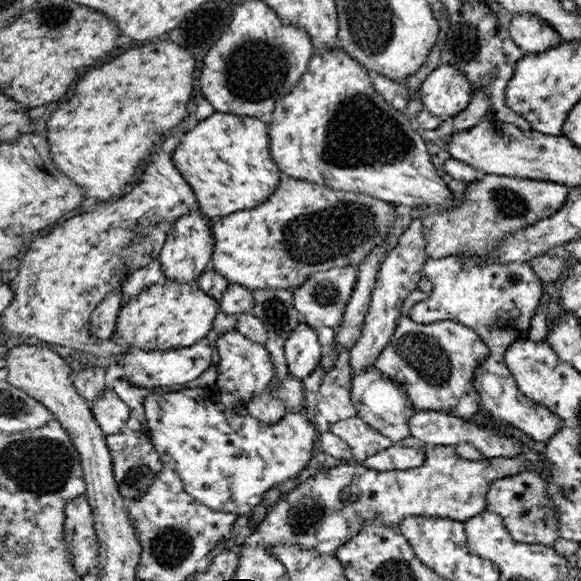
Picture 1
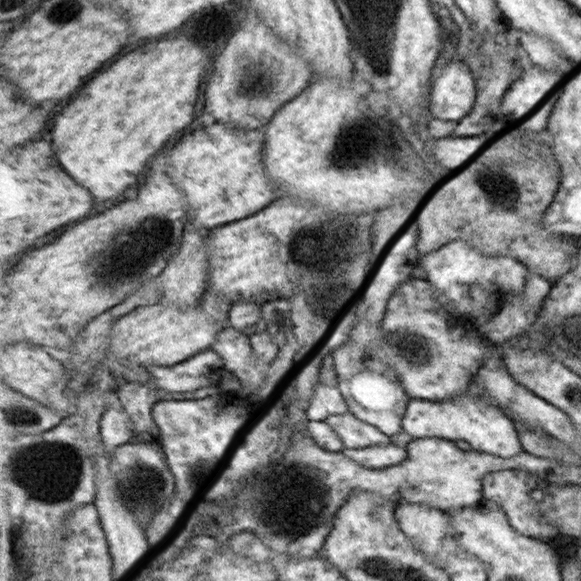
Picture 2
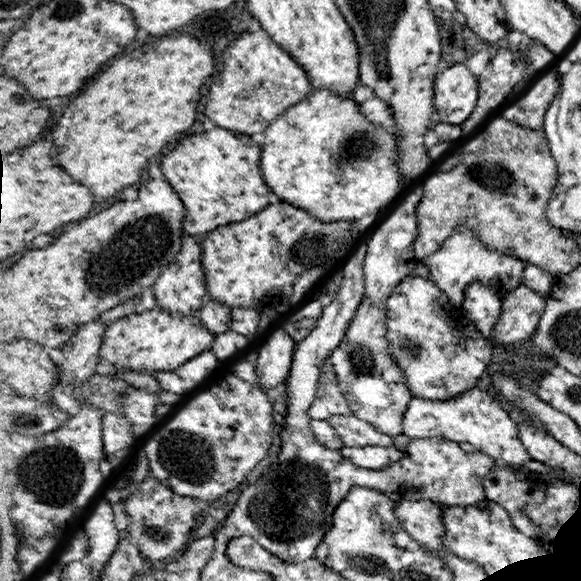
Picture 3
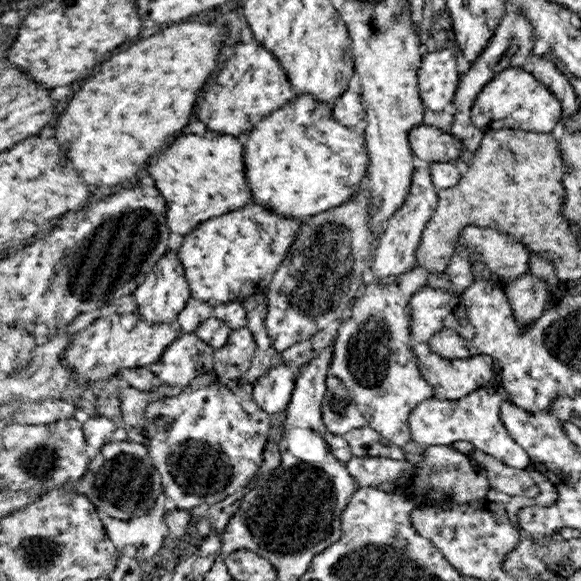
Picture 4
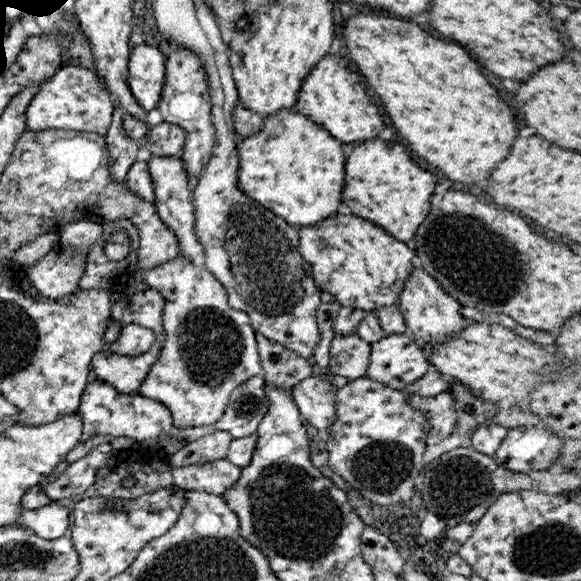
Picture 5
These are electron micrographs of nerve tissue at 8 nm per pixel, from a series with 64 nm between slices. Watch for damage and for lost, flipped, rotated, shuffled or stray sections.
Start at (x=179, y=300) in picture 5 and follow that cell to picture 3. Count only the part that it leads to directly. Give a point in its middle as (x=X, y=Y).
(x=378, y=391)

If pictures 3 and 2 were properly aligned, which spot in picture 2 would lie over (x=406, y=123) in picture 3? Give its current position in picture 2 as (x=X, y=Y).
(x=403, y=119)

